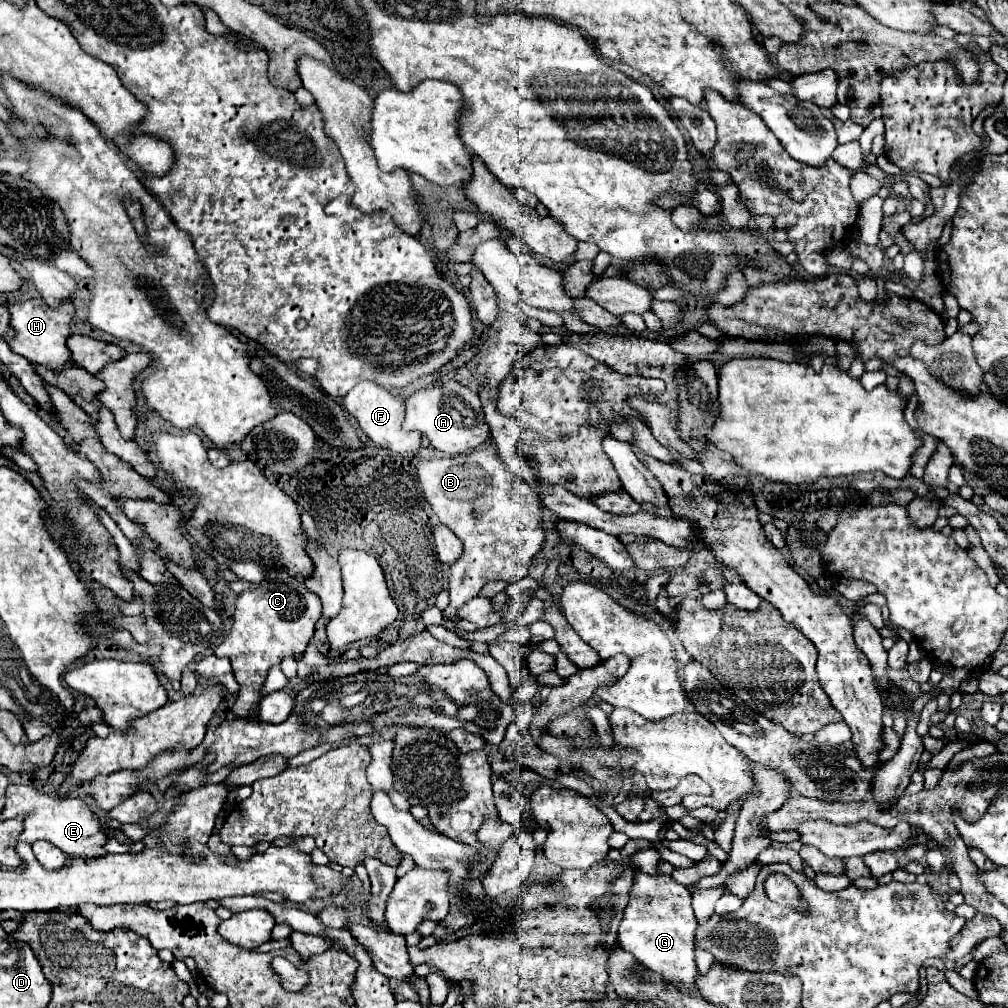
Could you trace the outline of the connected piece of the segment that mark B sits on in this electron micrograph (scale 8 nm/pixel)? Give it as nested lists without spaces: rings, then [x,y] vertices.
[[[472,450],[470,454],[456,458],[430,458],[418,462],[418,476],[422,482],[424,498],[430,502],[432,510],[464,544],[464,556],[450,568],[450,604],[442,612],[444,622],[456,624],[460,620],[458,610],[478,596],[484,584],[494,580],[504,580],[506,584],[518,582],[528,574],[532,558],[542,548],[546,534],[542,530],[542,510],[538,494],[518,476],[514,476],[504,462],[490,450]]]

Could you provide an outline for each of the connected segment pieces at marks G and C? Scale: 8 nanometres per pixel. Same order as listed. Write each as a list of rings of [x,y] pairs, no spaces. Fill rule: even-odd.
[[[636,870],[632,896],[624,910],[624,924],[620,924],[618,940],[646,968],[658,972],[682,992],[694,992],[696,978],[700,974],[694,960],[696,928],[698,922],[692,910],[692,894],[686,886],[678,884],[668,874],[648,876],[646,872]]]
[[[272,572],[256,590],[244,592],[236,600],[234,624],[220,646],[216,656],[226,656],[232,662],[232,672],[240,684],[238,698],[232,706],[236,718],[248,718],[260,702],[260,692],[266,674],[284,658],[302,658],[314,634],[314,626],[322,614],[320,598],[306,590],[302,580],[288,580],[282,572]]]

